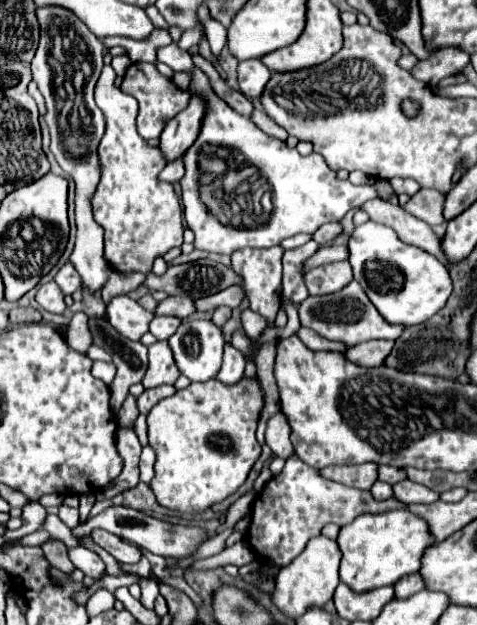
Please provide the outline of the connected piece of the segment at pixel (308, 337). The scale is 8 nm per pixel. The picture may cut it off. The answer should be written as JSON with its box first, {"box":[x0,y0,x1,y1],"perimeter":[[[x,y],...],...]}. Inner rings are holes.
{"box":[297,327,348,352],"perimeter":[[[301,327],[297,332],[300,340],[306,346],[310,346],[312,350],[336,350],[336,352],[344,352],[348,350],[342,342],[332,342],[332,340],[326,340],[326,338],[320,338],[320,334],[316,334],[314,330]]]}

